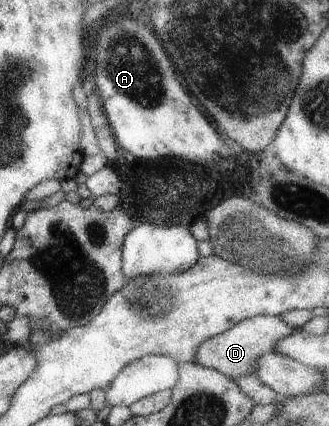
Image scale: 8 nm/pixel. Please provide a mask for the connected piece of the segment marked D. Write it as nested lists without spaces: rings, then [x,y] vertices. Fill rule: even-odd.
[[[277,315],[250,317],[241,320],[226,332],[205,340],[197,348],[194,363],[198,363],[203,367],[210,367],[229,379],[237,380],[240,377],[251,375],[256,370],[256,361],[265,354],[274,353],[274,345],[281,338],[294,334],[296,330],[301,331],[302,328],[293,329]]]

